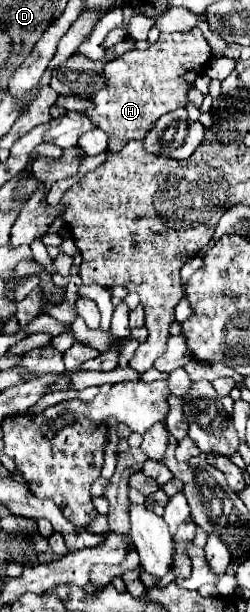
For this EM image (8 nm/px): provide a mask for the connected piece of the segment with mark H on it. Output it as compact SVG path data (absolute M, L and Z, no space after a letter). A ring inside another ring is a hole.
M193 29L189 33L161 33L159 41L153 43L147 51L129 51L113 61L109 61L105 65L105 79L107 79L107 87L97 91L91 99L95 101L95 109L87 111L87 115L91 117L91 121L103 129L109 137L109 153L121 151L129 141L137 139L143 141L147 131L155 125L155 121L169 113L175 111L179 107L187 107L189 111L195 109L193 103L189 103L187 93L193 89L193 83L197 79L197 75L203 73L205 65L211 59L211 47L207 43L207 39L203 37L203 33L199 29Z

